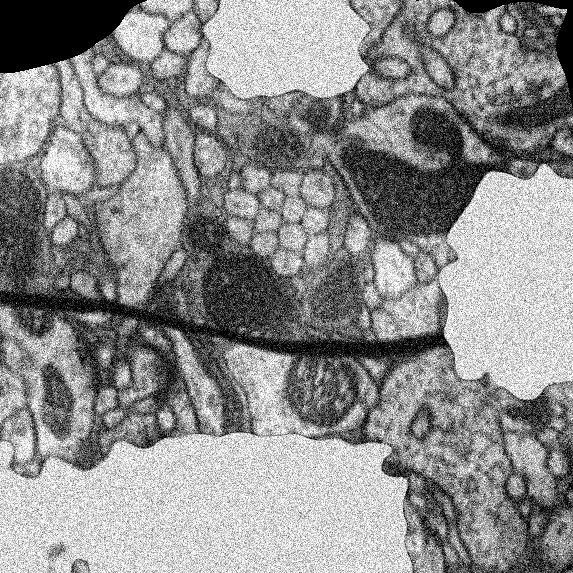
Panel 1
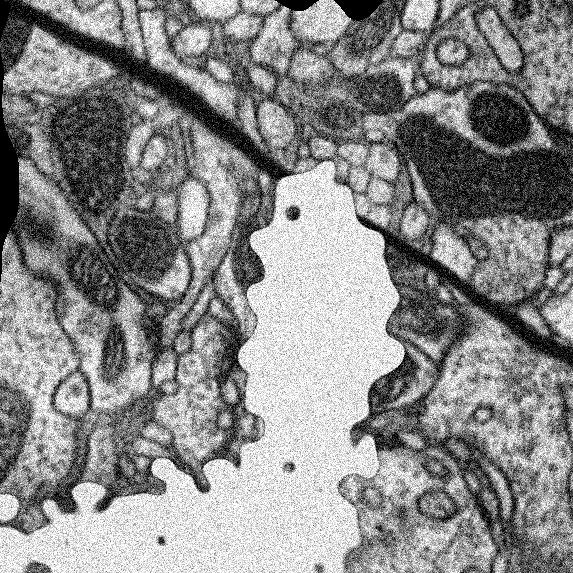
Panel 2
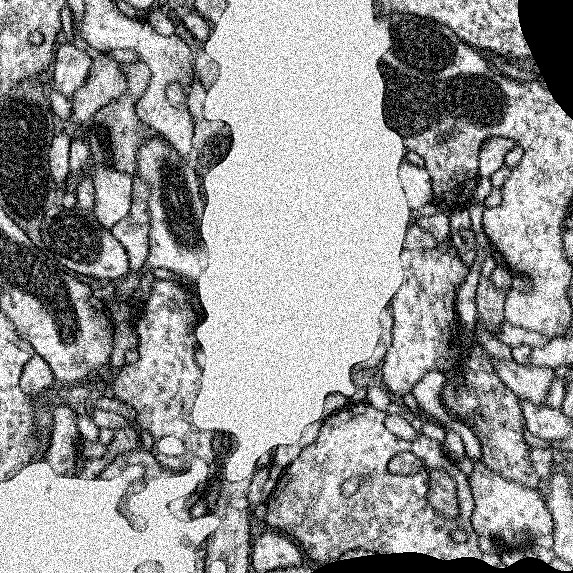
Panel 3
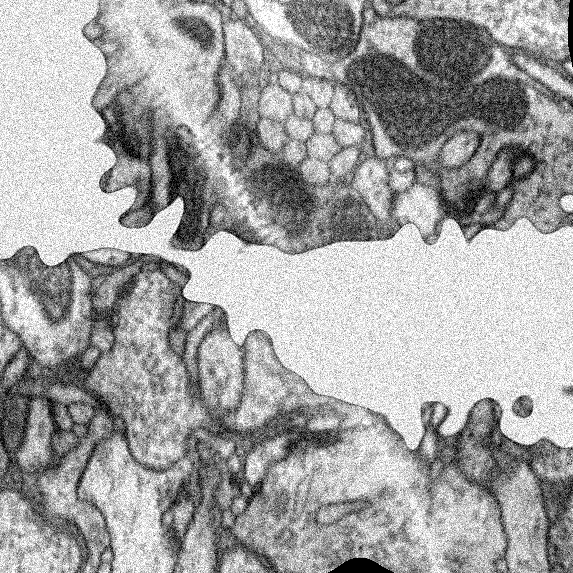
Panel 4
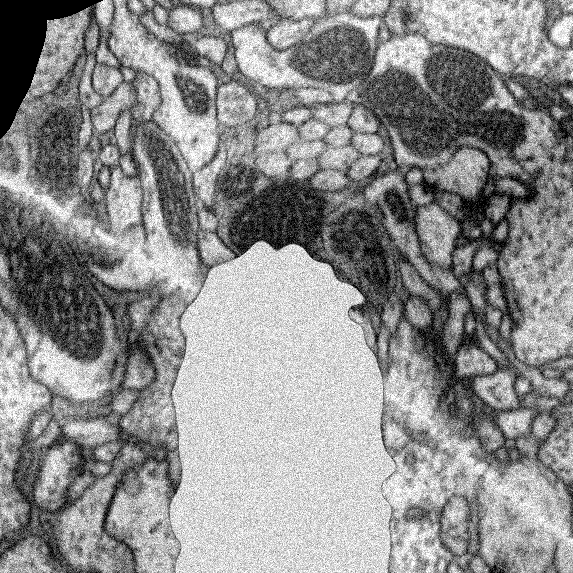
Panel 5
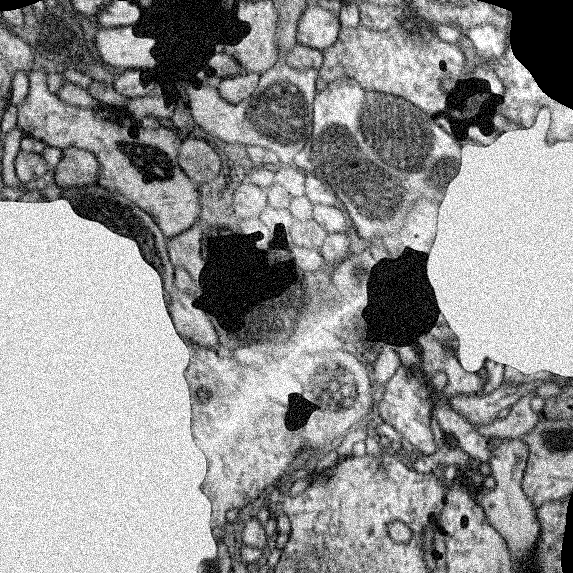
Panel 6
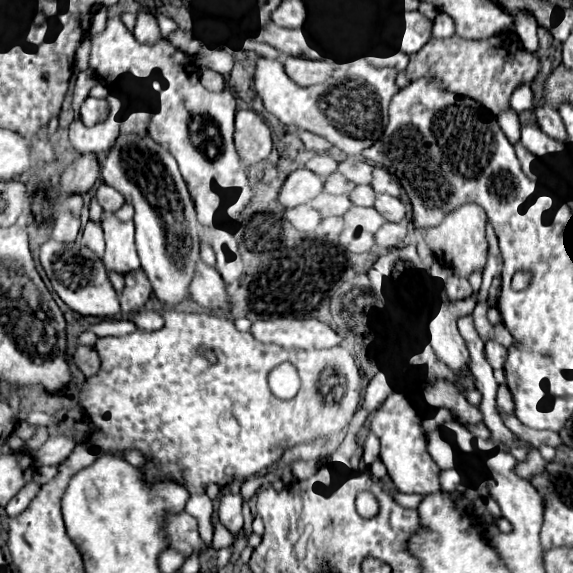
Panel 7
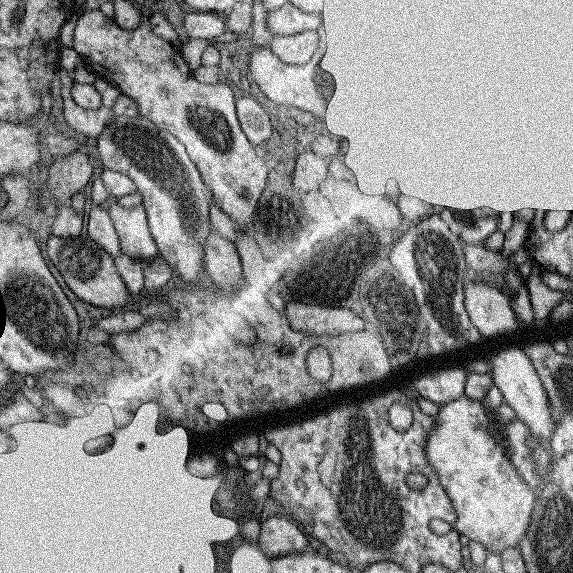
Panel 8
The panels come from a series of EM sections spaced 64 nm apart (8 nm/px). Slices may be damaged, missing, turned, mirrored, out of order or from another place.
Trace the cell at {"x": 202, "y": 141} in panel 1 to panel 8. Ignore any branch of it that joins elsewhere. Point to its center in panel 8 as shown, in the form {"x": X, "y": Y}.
{"x": 253, "y": 118}

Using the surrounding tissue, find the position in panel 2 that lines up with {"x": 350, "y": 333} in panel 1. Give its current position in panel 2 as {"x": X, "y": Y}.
{"x": 416, "y": 277}

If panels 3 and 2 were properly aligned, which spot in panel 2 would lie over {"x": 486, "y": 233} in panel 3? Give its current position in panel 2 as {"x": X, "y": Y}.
{"x": 544, "y": 324}

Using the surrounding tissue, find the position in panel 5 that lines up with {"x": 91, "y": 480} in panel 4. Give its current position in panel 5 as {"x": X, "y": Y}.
{"x": 119, "y": 517}

